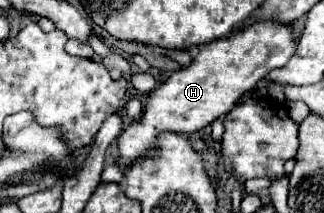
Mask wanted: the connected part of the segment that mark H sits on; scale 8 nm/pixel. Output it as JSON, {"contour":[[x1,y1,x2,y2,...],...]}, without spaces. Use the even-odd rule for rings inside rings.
{"contour":[[257,22,233,32,225,40,215,40,201,46,199,54,187,68,173,72,149,94,147,108,141,118,123,128,117,140,119,170,125,174,137,160,149,156,157,146,159,134,193,134,225,116,237,104,237,100,253,90,271,70,285,66,285,62,289,62,293,56,295,46,293,30,277,22]]}

